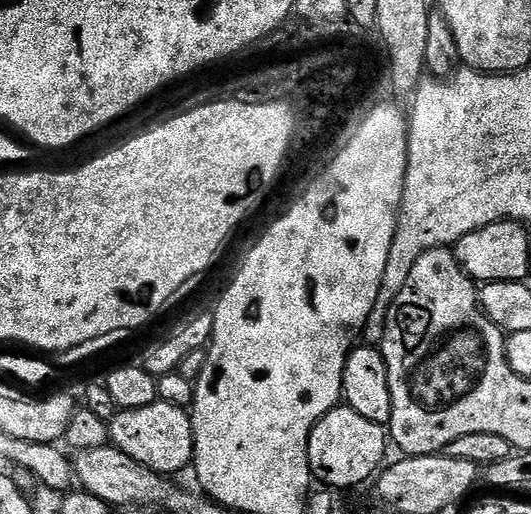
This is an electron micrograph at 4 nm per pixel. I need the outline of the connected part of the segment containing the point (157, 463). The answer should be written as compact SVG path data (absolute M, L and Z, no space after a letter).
M160 400L152 402L147 408L118 410L109 423L109 441L124 454L131 456L131 460L151 468L156 474L177 476L180 470L188 471L193 464L193 420L190 411Z

